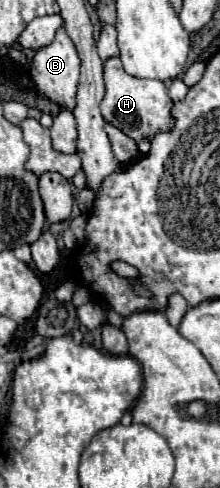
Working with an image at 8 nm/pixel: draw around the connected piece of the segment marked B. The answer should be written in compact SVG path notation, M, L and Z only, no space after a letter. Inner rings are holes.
M62 27L62 29L58 29L58 33L50 45L44 45L42 49L36 51L36 55L32 59L32 67L30 67L30 77L42 95L46 95L50 101L64 105L66 109L72 111L76 105L78 71L80 71L80 59L78 59L76 47L74 47L72 39L68 37L66 29Z

